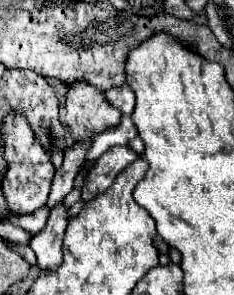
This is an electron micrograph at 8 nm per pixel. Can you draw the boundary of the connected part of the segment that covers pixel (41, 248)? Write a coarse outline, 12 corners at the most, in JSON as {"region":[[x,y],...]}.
{"region":[[60,204],[30,248],[44,272],[62,264],[66,208]]}

